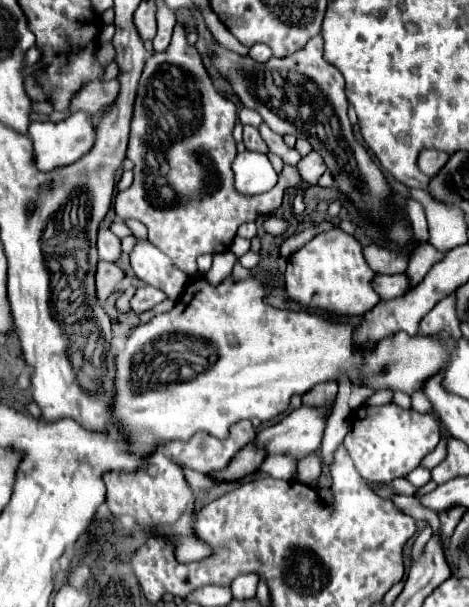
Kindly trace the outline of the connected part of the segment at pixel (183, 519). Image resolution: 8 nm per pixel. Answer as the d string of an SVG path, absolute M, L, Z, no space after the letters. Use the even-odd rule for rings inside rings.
M157 446L149 458L145 458L145 468L123 472L123 470L109 470L103 474L103 482L107 486L107 506L113 516L135 516L141 526L147 528L161 528L161 536L171 536L177 542L175 556L179 562L195 562L199 558L207 558L211 550L199 542L191 532L191 512L195 504L195 496L187 486L183 470L161 452Z

